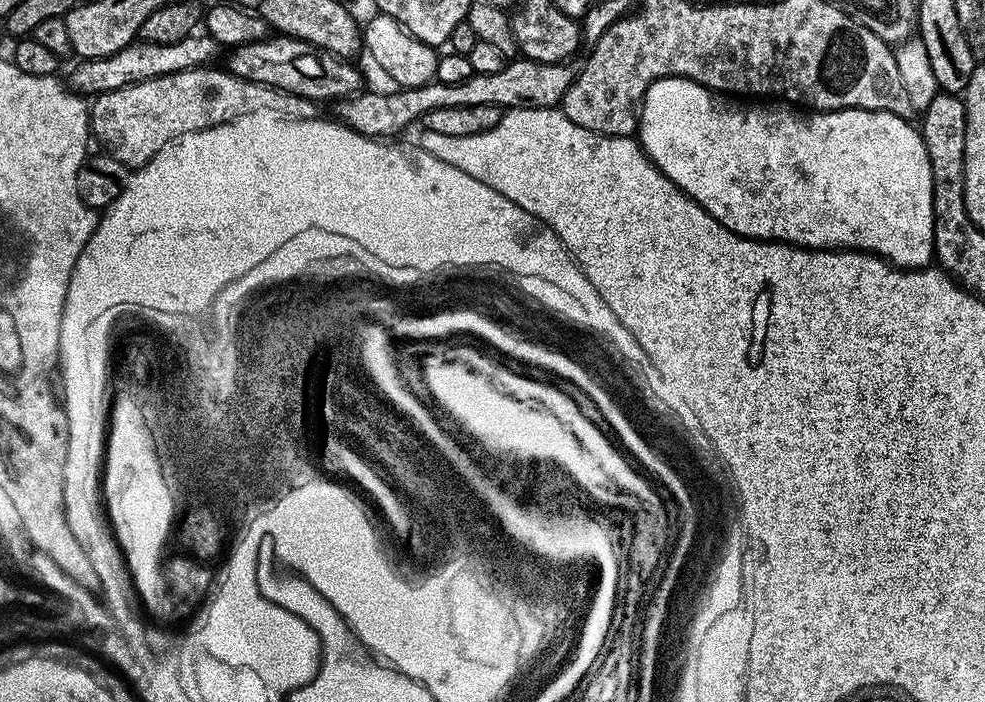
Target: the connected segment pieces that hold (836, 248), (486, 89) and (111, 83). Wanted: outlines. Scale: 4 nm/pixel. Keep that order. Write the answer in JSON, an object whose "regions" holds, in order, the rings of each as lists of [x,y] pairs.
{"regions":[[[[670,78],[657,80],[644,95],[644,103],[638,112],[638,143],[659,172],[666,174],[674,186],[678,186],[706,214],[710,214],[726,230],[748,240],[763,240],[774,244],[790,244],[793,248],[810,248],[813,252],[871,252],[882,260],[887,260],[896,268],[924,270],[933,263],[936,255],[934,242],[934,174],[930,170],[930,154],[926,154],[924,137],[912,129],[909,121],[889,112],[867,112],[850,108],[847,112],[822,112],[808,114],[792,106],[772,106],[776,108],[739,108],[727,104],[709,88],[704,88],[693,80]]],[[[513,59],[502,70],[502,74],[482,74],[462,82],[462,86],[446,86],[433,82],[415,90],[392,90],[387,96],[384,92],[368,92],[342,100],[335,105],[339,123],[349,127],[369,140],[388,142],[391,136],[400,136],[412,123],[423,121],[426,114],[443,108],[458,106],[494,106],[501,110],[542,110],[559,109],[564,103],[570,86],[574,86],[577,69],[562,64],[540,64],[537,60]]],[[[197,34],[186,38],[186,42],[174,46],[158,46],[137,42],[126,50],[101,60],[85,60],[77,63],[76,73],[72,80],[75,91],[84,98],[99,98],[114,90],[122,90],[126,86],[138,86],[142,82],[161,80],[174,74],[189,72],[195,68],[207,68],[215,65],[216,59],[222,55],[220,43],[207,34]]]]}

